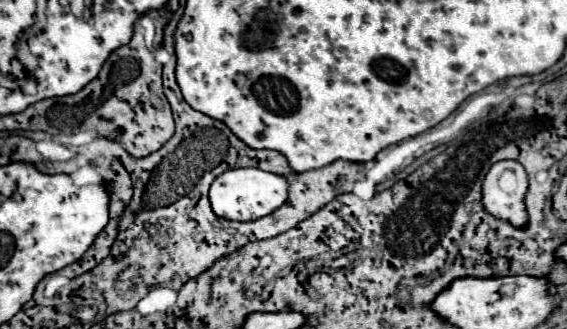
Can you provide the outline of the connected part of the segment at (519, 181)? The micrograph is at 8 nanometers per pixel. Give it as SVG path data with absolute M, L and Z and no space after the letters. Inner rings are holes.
M518 160L496 162L482 184L482 206L488 214L504 220L516 228L528 222L524 196L528 190L528 176Z

